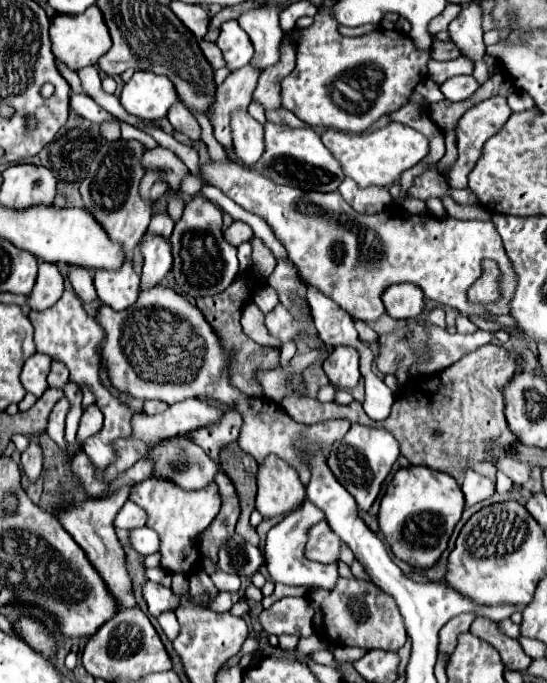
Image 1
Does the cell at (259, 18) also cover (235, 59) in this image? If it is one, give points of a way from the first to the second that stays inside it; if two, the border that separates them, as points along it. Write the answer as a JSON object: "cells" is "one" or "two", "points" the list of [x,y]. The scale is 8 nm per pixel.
{"cells":"two","points":[[238,20],[240,27],[242,27],[242,29],[246,31],[254,48],[254,56],[252,57],[252,60],[249,62],[249,65]]}

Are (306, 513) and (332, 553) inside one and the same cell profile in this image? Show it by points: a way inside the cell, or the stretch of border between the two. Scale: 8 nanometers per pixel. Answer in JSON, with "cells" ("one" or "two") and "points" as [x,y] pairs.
{"cells":"two","points":[[325,518],[308,529],[305,554],[308,559],[318,563],[337,563]]}

